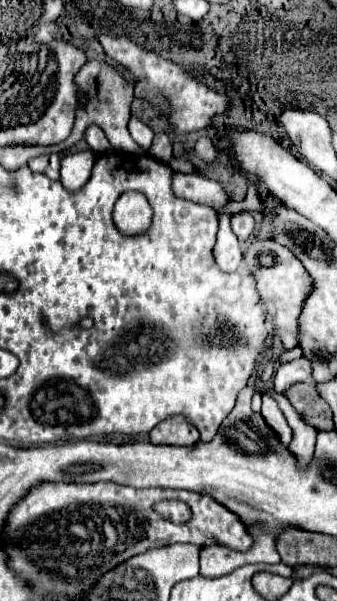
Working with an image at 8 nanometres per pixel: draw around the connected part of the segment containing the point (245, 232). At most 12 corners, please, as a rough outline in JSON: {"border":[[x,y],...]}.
{"border":[[251,213],[233,215],[231,229],[239,243],[249,241],[255,229]]}

